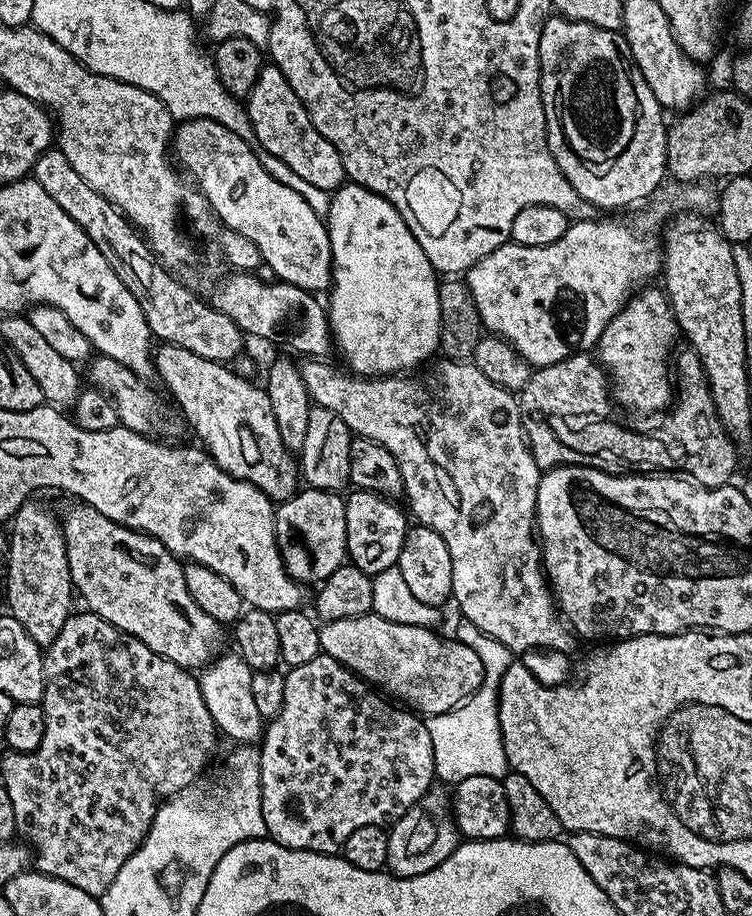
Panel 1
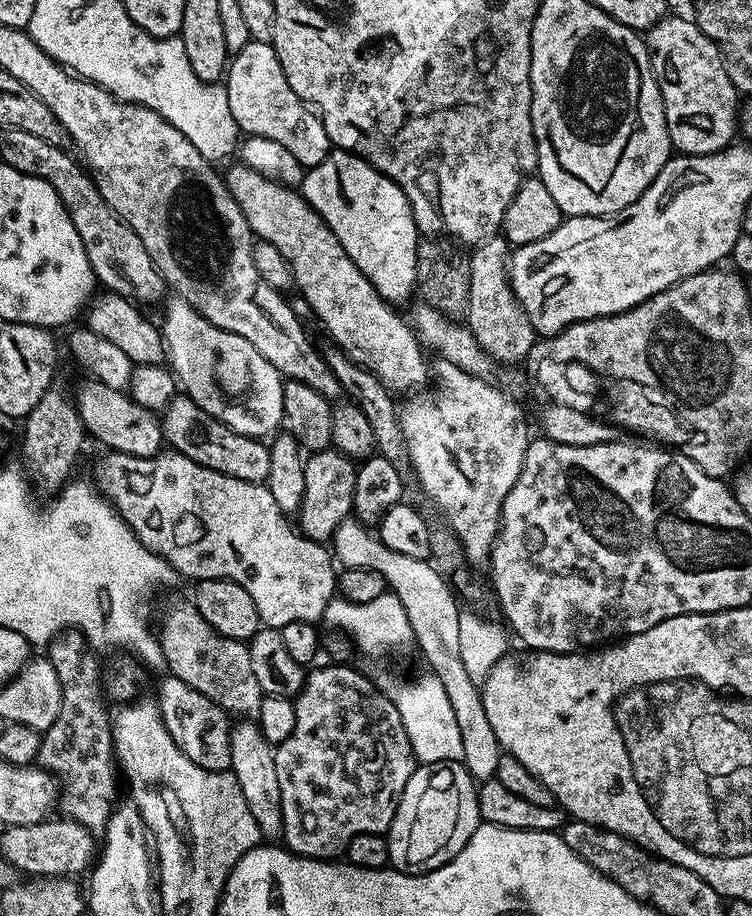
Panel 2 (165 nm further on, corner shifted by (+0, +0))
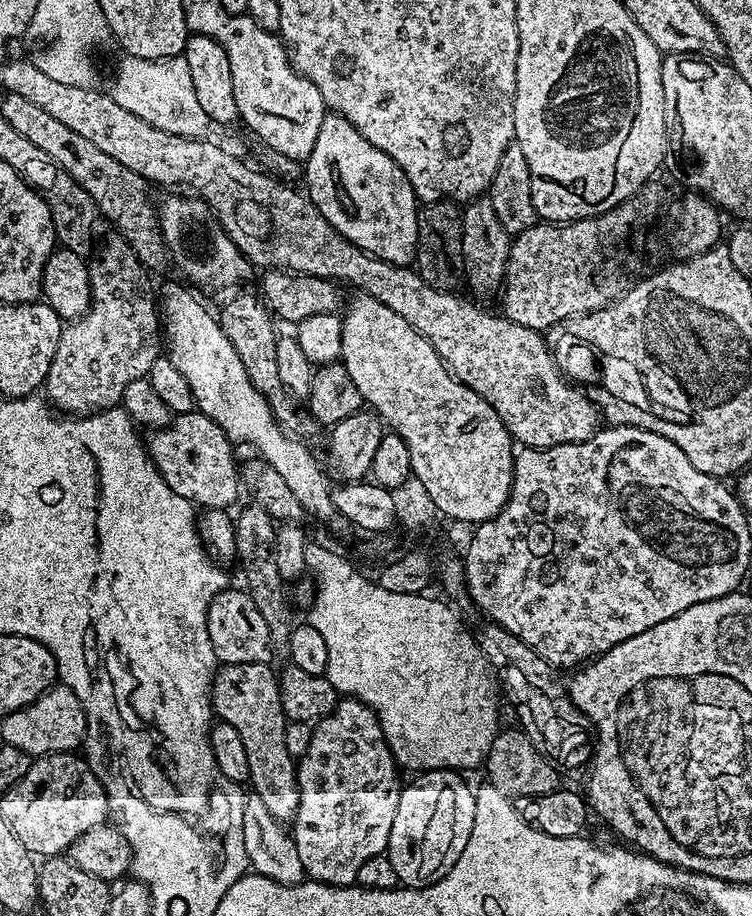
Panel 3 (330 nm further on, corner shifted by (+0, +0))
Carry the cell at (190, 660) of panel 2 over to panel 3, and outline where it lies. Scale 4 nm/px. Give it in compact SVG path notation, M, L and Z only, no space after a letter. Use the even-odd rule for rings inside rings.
M271 663L220 664L212 678L212 710L217 721L234 726L242 738L246 759L250 761L248 784L266 805L266 810L281 822L296 818L300 787L296 777L297 761L286 750L285 718L277 669Z

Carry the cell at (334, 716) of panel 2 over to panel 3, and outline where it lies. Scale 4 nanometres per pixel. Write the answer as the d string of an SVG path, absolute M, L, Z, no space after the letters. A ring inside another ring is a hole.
M337 699L332 713L315 721L310 747L306 749L306 754L299 756L296 765L300 801L296 818L290 824L292 841L296 844L298 858L302 858L307 879L346 888L356 884L358 869L366 858L387 853L390 826L394 826L394 814L398 810L402 787L399 774L397 762L388 749L375 712L361 700Z

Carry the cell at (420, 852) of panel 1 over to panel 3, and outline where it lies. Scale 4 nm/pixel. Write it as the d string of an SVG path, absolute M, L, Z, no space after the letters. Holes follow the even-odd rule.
M438 768L417 776L420 777L413 784L405 783L400 789L398 810L394 814L394 826L390 826L386 853L390 866L394 866L397 881L405 888L425 888L437 884L451 870L462 850L466 850L466 842L470 842L470 830L474 830L474 810L478 805L473 785L468 785L459 771Z

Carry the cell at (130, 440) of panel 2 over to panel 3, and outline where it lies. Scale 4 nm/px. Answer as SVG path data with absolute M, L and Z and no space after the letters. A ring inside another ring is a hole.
M198 410L181 412L169 427L157 428L149 436L152 437L146 440L148 456L174 494L186 498L200 510L228 510L232 503L237 503L236 495L242 492L242 476L232 453L233 441L206 414Z

